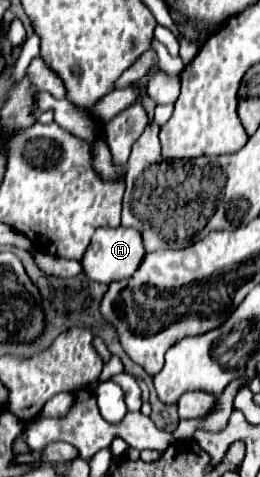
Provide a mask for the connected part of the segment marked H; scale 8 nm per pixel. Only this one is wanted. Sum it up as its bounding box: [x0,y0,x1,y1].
[81,227,145,283]

